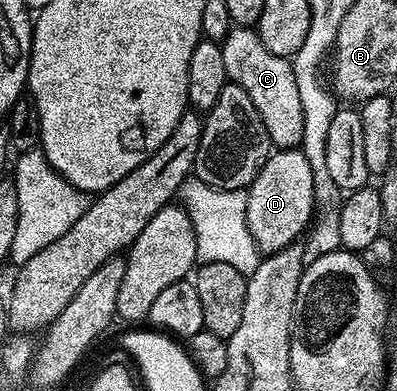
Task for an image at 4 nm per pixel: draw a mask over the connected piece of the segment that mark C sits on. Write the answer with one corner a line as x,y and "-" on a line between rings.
233,27
229,36
220,42
223,53
223,65
227,69
227,80
240,85
251,97
255,109
259,109
259,117
263,117
263,125
269,134
270,144
277,149
297,149
302,146
304,137
305,117
303,115
303,101
299,101
299,85
295,85
295,69
289,59
279,57
263,45
256,30
251,27

